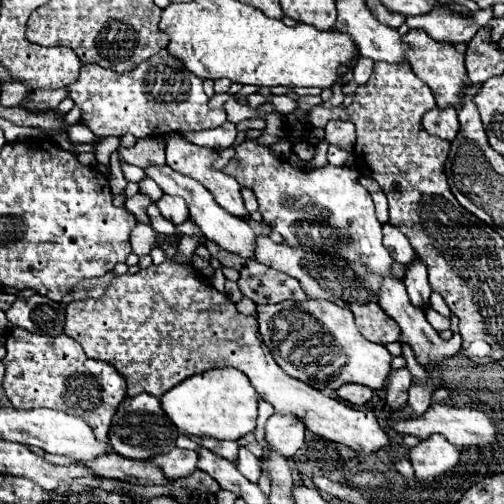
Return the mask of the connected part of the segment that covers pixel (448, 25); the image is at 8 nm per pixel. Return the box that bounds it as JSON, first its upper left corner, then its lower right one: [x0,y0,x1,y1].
[407,7,493,43]

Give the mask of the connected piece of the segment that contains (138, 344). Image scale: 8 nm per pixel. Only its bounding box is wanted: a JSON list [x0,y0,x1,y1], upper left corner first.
[65,235,389,455]

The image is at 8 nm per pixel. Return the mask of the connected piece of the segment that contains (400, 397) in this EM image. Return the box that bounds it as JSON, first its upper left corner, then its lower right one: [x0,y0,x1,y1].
[385,369,411,411]

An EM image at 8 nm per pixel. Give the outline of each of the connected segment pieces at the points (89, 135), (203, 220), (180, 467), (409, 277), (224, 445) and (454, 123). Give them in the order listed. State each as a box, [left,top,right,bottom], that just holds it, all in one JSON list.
[[69,123,101,145],[145,165,255,257],[149,449,197,479],[403,261,431,309],[203,437,239,463],[423,109,459,141]]

